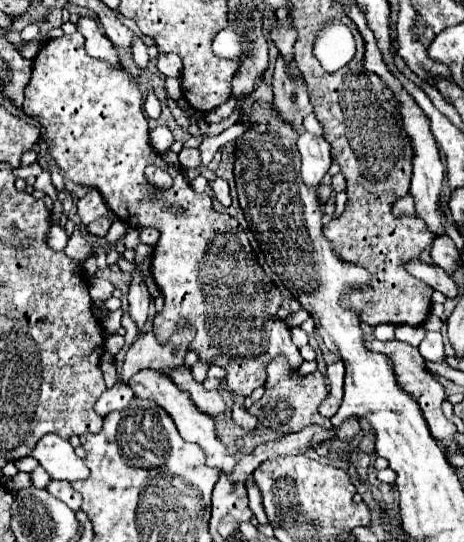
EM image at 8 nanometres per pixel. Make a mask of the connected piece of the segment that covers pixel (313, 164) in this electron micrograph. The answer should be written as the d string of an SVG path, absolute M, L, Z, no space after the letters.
M303 132L297 140L297 148L301 152L301 178L307 186L317 188L331 166L331 144L327 144L325 136Z

